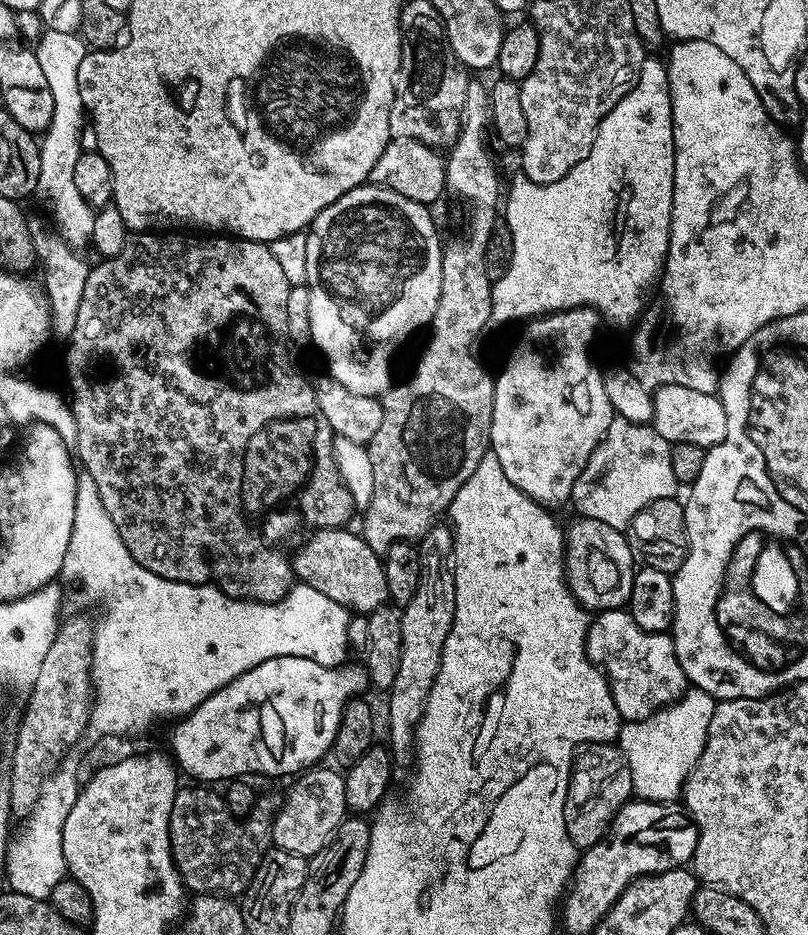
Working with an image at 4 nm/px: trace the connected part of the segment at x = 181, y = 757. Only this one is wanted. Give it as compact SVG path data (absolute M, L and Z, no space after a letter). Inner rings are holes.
M269 662L251 668L238 679L230 681L225 688L219 688L213 696L206 698L193 712L183 717L172 732L175 767L196 780L232 782L237 778L248 778L244 776L288 776L291 772L319 765L323 761L320 759L333 751L340 721L349 707L348 699L363 684L365 686L366 672L363 667L327 668L321 664L300 662L297 668L291 668L288 664L291 663Z

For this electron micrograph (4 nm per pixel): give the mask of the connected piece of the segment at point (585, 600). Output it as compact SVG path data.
M580 518L577 521L577 524L568 532L568 545L565 548L563 545L562 548L562 568L566 573L566 587L572 599L581 608L596 614L623 609L630 598L634 571L632 547L628 545L625 533L611 528L609 524L598 524L587 518Z

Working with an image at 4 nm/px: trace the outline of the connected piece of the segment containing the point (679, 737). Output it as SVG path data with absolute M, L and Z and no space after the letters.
M689 687L664 708L644 720L625 723L618 733L618 748L626 765L630 788L644 802L668 802L681 791L692 767L704 749L714 697L701 688Z

